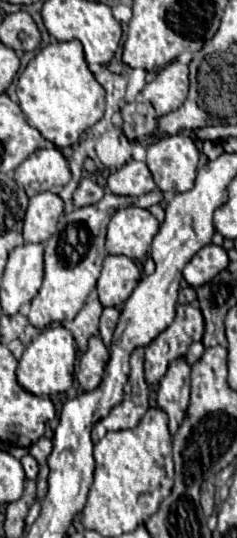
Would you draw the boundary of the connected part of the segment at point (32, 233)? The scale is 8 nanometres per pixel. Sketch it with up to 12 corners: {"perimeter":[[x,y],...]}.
{"perimeter":[[42,192],[30,198],[24,240],[46,242],[54,234],[64,202]]}

